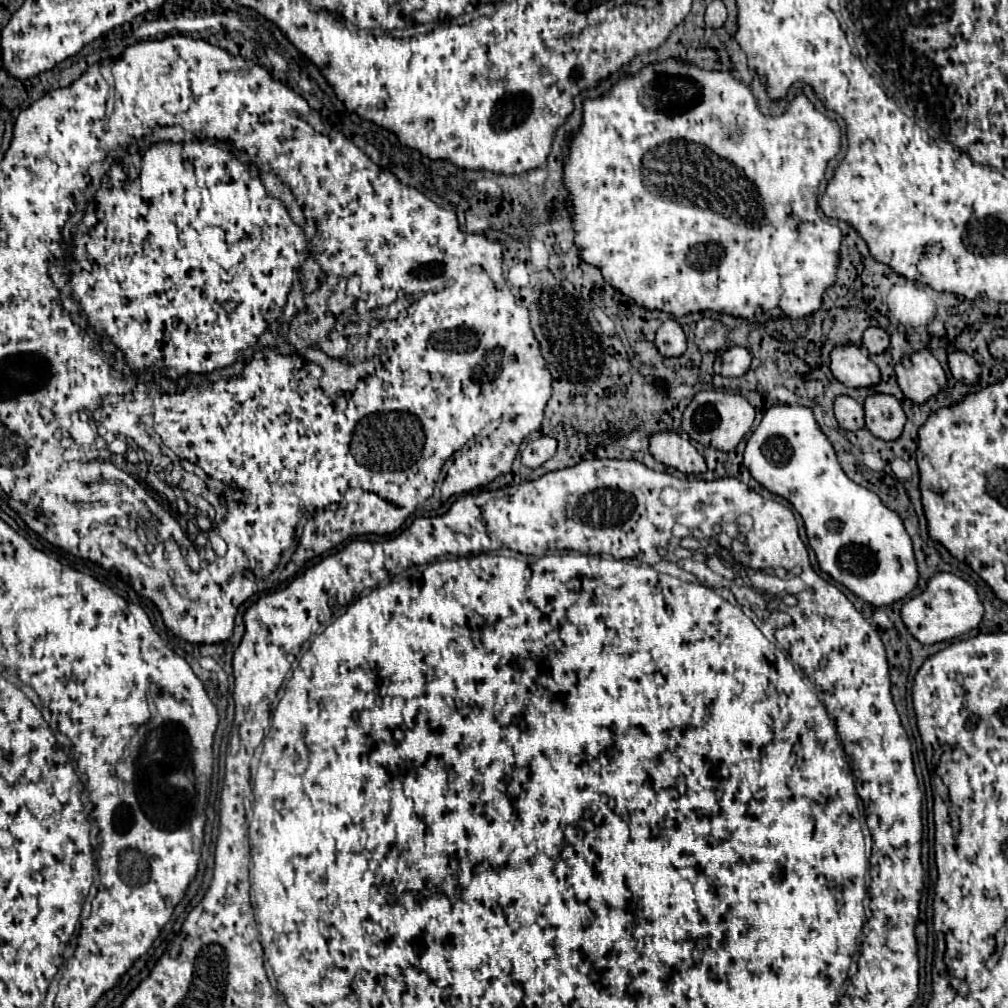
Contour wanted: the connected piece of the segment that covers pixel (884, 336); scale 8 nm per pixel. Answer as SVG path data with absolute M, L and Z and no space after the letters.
M871 326L863 332L863 346L869 350L869 354L881 354L889 348L889 334L883 328Z

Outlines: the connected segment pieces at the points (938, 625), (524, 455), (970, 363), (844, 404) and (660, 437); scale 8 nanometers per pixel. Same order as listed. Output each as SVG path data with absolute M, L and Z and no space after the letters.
M945 572L933 574L927 580L925 590L919 596L907 600L901 608L903 624L922 644L950 641L963 635L977 628L977 624L981 622L981 616L983 616L983 606L979 602L975 588L963 578L955 574L945 574Z
M541 436L525 446L521 452L521 462L529 468L539 468L557 452L557 440L553 436Z
M957 350L957 352L951 352L947 356L947 362L949 362L953 378L957 378L959 382L965 382L965 384L975 384L977 382L979 374L981 374L981 366L975 362L973 356Z
M849 396L835 398L835 418L839 420L839 426L845 430L859 430L865 426L863 406Z
M657 432L649 438L649 452L655 460L663 462L665 466L677 468L685 474L699 474L705 472L705 460L695 450L695 446L681 438L677 432Z

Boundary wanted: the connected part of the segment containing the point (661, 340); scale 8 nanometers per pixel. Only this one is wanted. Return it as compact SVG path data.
M665 320L659 326L655 346L663 356L681 356L685 352L685 332L677 320Z

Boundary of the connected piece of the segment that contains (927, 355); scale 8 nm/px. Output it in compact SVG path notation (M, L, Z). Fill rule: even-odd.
M927 348L905 354L901 362L895 364L895 376L905 398L917 404L923 404L945 386L945 372Z

